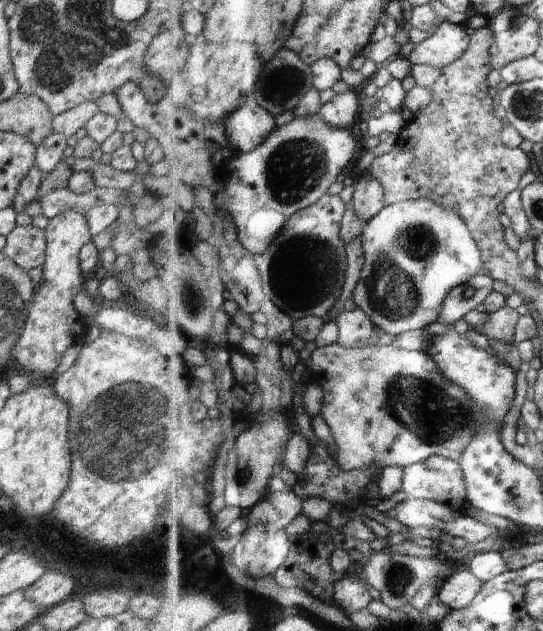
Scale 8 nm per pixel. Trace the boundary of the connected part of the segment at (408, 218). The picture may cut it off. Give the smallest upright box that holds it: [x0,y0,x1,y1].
[353,198,484,337]

